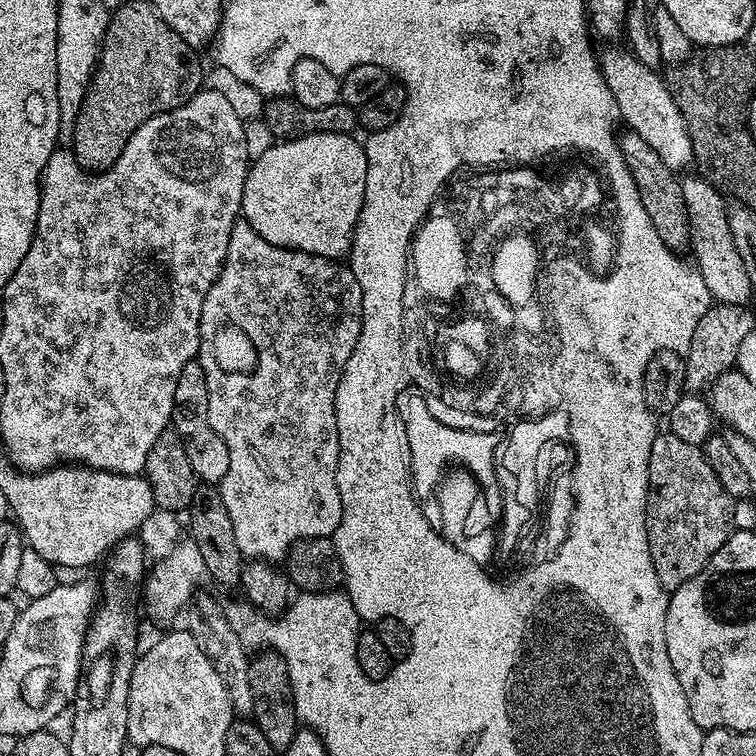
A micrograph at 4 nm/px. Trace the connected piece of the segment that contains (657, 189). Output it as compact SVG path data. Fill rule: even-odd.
M624 130L618 136L620 142L620 158L626 162L628 176L638 186L638 198L642 198L642 206L646 206L646 215L654 222L654 230L662 242L673 252L680 254L689 247L690 226L686 218L686 198L682 198L681 177L672 171L637 132Z

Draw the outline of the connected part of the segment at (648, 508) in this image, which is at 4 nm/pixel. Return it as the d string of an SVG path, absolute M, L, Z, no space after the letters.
M669 430L660 436L653 435L650 446L650 462L646 466L646 503L644 505L644 527L648 531L648 549L654 562L654 570L658 574L658 582L662 582L665 590L675 590L682 586L694 574L698 574L710 562L712 555L732 535L732 505L734 501L726 490L722 490L722 482L718 482L718 474L710 470L710 462L706 462L704 449L698 445L676 437Z

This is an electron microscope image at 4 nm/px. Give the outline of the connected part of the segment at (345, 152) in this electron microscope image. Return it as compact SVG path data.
M315 132L314 134L299 136L293 140L281 140L274 143L272 148L262 154L260 158L251 161L246 186L242 194L242 206L240 207L242 219L262 238L266 238L266 242L270 242L274 246L293 248L295 252L314 254L327 260L339 261L341 258L347 257L352 246L352 235L362 210L364 195L366 194L366 166L368 165L368 159L364 153L363 143L359 139L356 141L356 138L355 135L346 132Z

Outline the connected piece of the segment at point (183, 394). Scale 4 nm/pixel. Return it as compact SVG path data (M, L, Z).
M199 362L182 366L178 386L174 386L174 406L170 426L176 431L178 438L182 438L186 458L190 458L190 466L194 470L197 481L204 486L220 485L222 478L226 478L226 470L230 470L230 450L226 450L226 442L222 442L214 426L210 426L208 387Z

